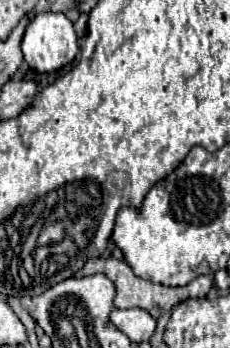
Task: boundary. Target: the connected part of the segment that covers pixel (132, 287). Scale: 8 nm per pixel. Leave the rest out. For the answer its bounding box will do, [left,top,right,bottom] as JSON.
[74,257,212,319]

